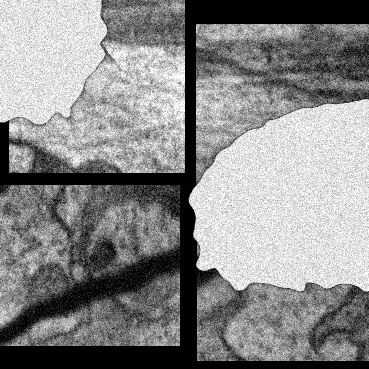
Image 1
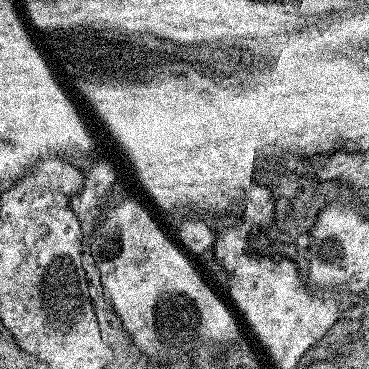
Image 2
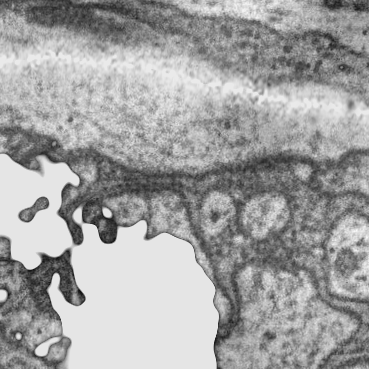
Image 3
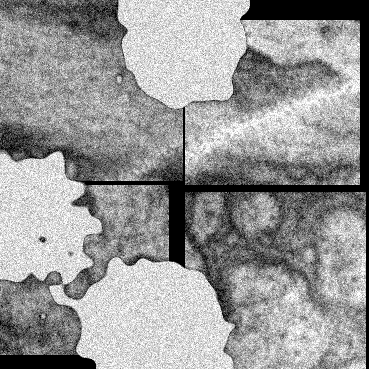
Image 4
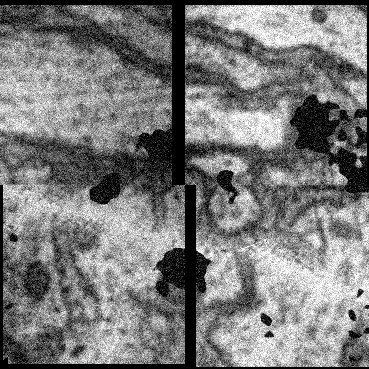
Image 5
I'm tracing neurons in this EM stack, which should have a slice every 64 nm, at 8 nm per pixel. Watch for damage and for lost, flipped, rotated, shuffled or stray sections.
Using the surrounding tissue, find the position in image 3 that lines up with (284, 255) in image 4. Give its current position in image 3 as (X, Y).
(290, 253)

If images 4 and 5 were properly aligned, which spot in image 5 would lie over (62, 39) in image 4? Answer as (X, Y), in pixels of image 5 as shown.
(35, 45)

